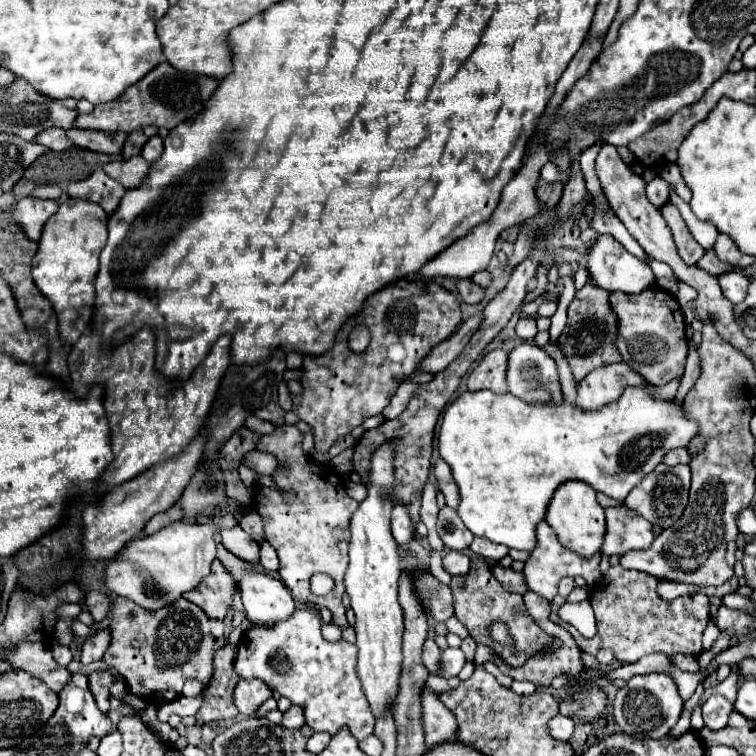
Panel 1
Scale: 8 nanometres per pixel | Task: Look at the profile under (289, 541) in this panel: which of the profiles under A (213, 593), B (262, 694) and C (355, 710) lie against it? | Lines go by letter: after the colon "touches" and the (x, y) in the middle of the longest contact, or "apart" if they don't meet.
A: apart
B: apart
C: touches (309, 606)

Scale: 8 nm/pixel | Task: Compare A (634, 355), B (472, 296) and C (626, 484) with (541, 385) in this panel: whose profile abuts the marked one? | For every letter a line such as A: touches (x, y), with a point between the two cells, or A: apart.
A: apart
B: apart
C: touches (533, 403)

